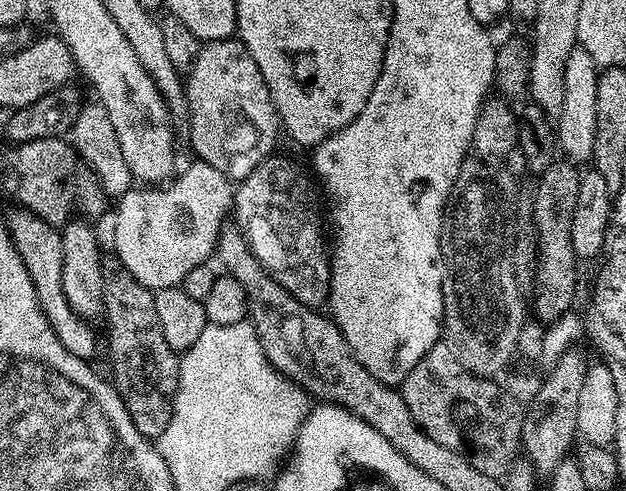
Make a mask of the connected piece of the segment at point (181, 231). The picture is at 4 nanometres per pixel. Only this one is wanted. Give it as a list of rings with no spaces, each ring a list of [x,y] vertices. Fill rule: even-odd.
[[[199,159],[193,162],[193,165],[188,165],[185,169],[183,166],[175,180],[167,187],[127,189],[117,204],[120,206],[116,209],[116,222],[112,225],[115,256],[119,257],[130,271],[130,275],[138,279],[138,283],[153,291],[177,288],[193,267],[205,264],[209,260],[208,256],[211,258],[215,254],[216,243],[220,240],[220,234],[226,225],[224,216],[227,213],[229,216],[234,209],[234,185],[230,178],[222,175],[218,167],[210,167],[210,163]]]

